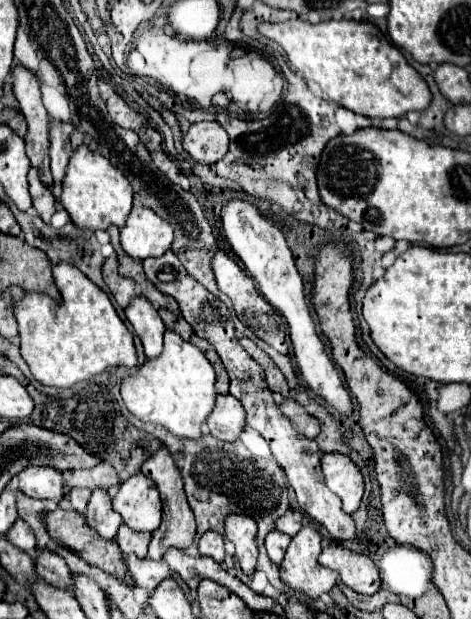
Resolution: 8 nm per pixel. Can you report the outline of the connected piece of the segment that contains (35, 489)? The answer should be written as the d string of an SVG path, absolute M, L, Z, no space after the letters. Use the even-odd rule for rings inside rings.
M27 467L17 475L17 487L33 499L63 501L63 477L51 467Z

